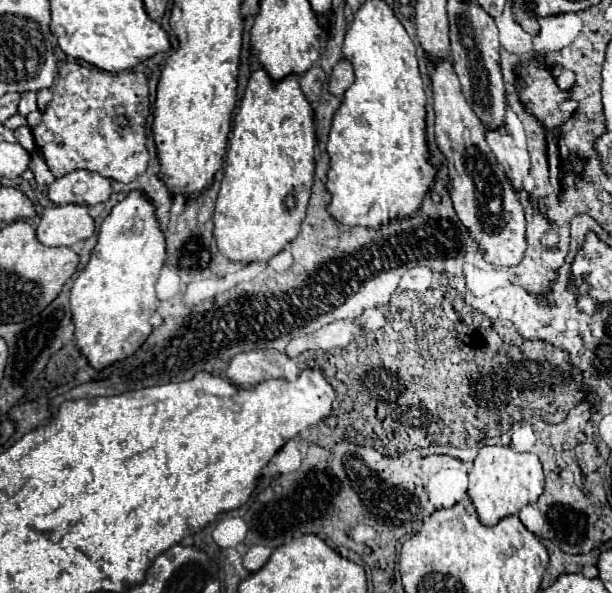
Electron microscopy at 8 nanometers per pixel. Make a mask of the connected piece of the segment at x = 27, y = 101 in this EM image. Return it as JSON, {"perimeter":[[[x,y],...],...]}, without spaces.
{"perimeter":[[[24,93],[22,95],[22,99],[20,99],[20,103],[18,103],[18,115],[28,115],[28,113],[32,113],[32,111],[36,111],[38,107],[36,107],[36,93]]]}

